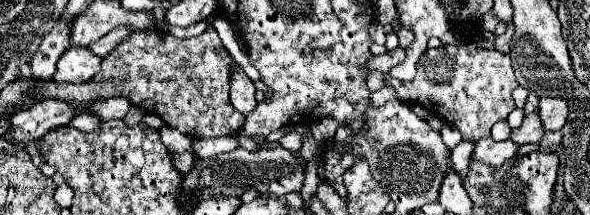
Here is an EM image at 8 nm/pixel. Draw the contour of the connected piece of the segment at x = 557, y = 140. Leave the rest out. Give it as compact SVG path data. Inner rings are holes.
M545 131L545 137L541 141L541 149L547 153L553 153L557 149L557 145L561 145L563 133L561 131Z

